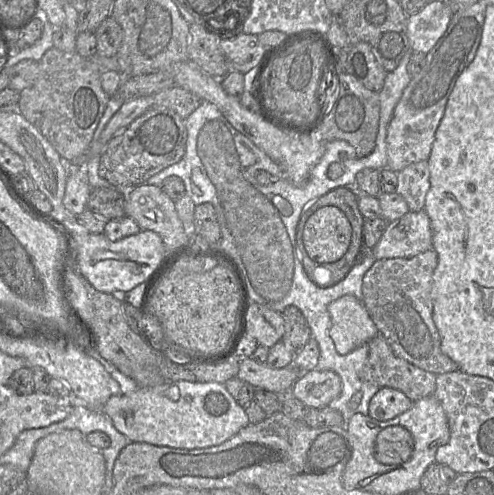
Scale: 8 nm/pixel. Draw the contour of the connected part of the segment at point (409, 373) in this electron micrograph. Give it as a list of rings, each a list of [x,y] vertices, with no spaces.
[[[379,333],[368,343],[368,356],[359,373],[362,381],[382,387],[391,387],[403,392],[411,401],[415,402],[426,396],[433,395],[437,375],[398,357],[393,352],[385,337]]]

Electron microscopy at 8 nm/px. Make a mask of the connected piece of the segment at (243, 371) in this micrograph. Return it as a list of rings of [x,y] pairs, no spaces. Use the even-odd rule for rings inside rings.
[[[241,358],[236,377],[255,388],[261,388],[274,393],[283,393],[302,375],[294,365],[274,369],[266,363],[257,363],[251,358]]]

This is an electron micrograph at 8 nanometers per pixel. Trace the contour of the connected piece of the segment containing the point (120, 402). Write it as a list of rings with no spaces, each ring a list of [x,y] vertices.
[[[179,380],[151,387],[138,387],[130,393],[111,396],[103,405],[102,412],[111,420],[117,431],[132,442],[182,449],[219,445],[250,424],[245,409],[235,401],[224,384],[217,382]]]

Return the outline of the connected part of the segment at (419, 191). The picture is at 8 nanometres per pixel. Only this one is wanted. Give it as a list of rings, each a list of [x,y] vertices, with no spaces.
[[[427,160],[412,163],[397,173],[396,192],[408,204],[410,212],[424,209],[430,188],[430,171]]]

